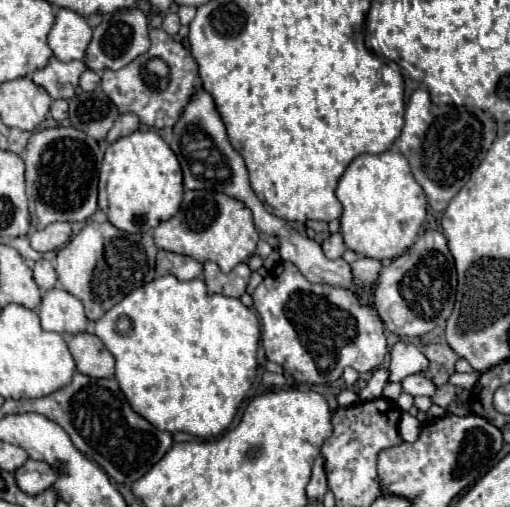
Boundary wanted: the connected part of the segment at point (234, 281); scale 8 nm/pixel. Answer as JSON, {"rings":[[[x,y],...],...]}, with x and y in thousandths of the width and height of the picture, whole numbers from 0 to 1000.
{"rings":[[[404,517],[400,521],[400,556],[408,564],[412,580],[439,580],[439,584],[459,584],[471,588],[482,576],[482,560],[490,548],[490,529],[486,521],[467,521],[451,540],[435,540],[427,533],[427,521]]]}

